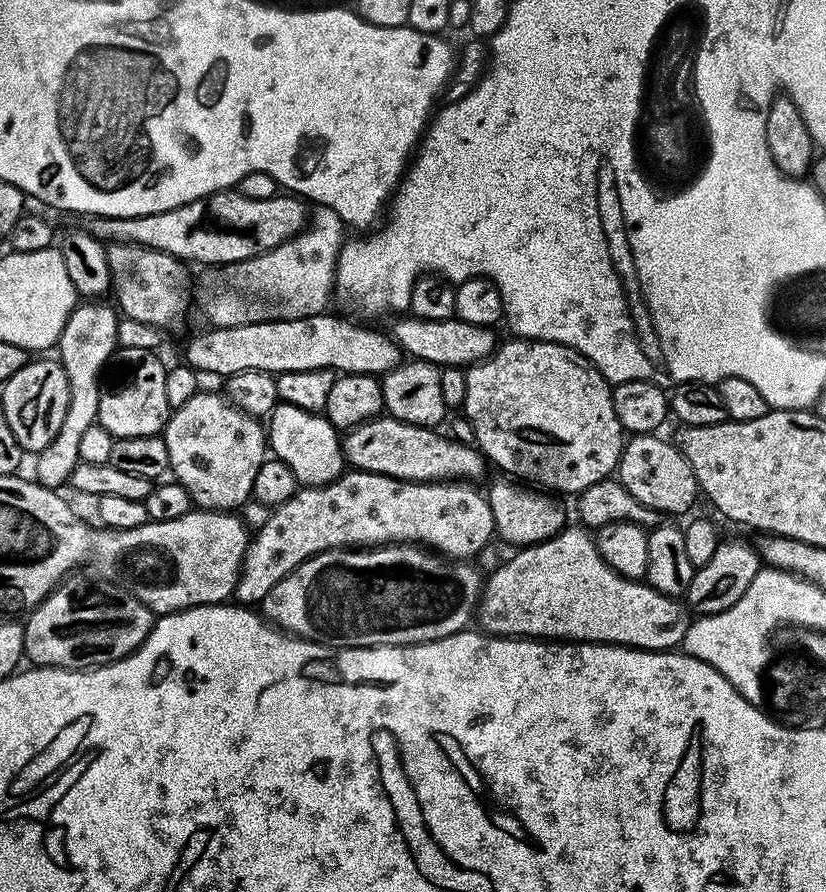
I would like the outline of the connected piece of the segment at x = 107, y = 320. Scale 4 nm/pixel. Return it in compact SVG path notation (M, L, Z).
M80 302L76 309L66 318L66 326L60 335L58 345L58 363L64 367L70 390L70 402L66 410L66 418L62 418L62 430L50 442L50 446L39 449L36 460L35 479L45 488L60 490L71 481L72 471L81 463L78 446L82 442L82 433L90 430L92 424L97 423L98 398L102 373L108 367L108 361L117 351L116 335L120 332L120 324L116 321L118 312L108 302Z

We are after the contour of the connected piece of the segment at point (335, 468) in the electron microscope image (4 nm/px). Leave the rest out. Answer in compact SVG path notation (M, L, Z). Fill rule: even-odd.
M277 403L266 420L266 444L275 459L294 470L297 485L317 488L344 475L346 461L342 436L338 429L319 412L307 412L293 404Z

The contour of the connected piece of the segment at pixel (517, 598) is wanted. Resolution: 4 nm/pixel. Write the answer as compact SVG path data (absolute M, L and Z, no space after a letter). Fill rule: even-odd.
M565 527L556 536L550 537L540 544L521 547L516 552L517 556L512 556L501 568L496 568L492 572L492 577L485 579L480 593L478 605L478 624L485 633L494 636L511 636L513 638L539 638L549 642L583 642L585 644L620 644L623 648L645 648L648 652L666 652L676 650L683 645L686 638L686 630L690 623L690 612L687 607L677 597L667 596L658 590L654 590L647 582L638 580L628 580L624 576L618 575L613 568L605 564L604 559L598 554L596 541L583 527Z

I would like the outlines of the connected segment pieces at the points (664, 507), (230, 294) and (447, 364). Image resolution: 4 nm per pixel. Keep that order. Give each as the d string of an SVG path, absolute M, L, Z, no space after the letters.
M660 434L632 436L620 455L618 479L623 488L630 490L630 494L642 502L642 506L650 506L650 510L668 518L680 518L676 516L695 506L696 496L698 500L701 491L694 470L690 470L690 462L686 462L671 439L663 440L662 437Z
M315 205L309 215L308 227L299 235L280 243L274 250L263 252L252 259L240 260L225 269L226 276L219 278L214 298L206 308L210 324L225 328L264 320L297 320L323 315L327 311L329 298L332 298L336 262L345 239L346 226L341 222L341 216L329 207Z
M400 318L390 329L397 344L411 359L425 360L440 368L463 368L479 364L487 360L498 347L495 331L486 326L474 326L474 322L451 320L418 320L415 318Z

